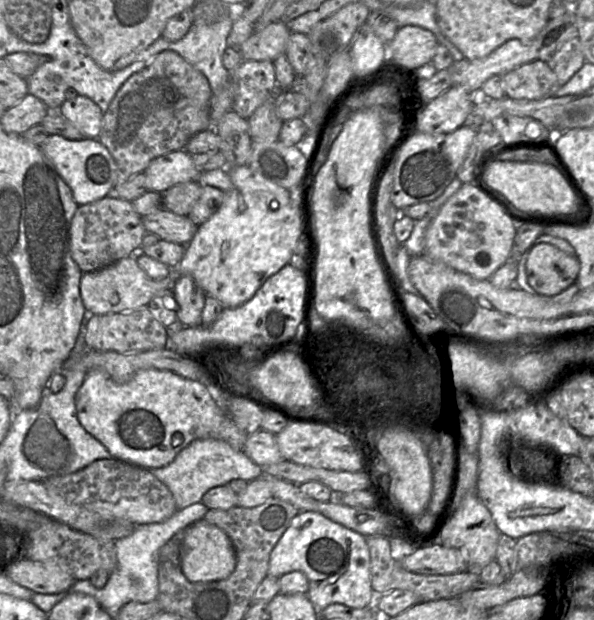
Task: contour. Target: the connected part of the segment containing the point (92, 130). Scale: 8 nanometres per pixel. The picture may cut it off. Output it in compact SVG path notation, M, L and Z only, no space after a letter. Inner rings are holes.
M78 95L72 100L65 100L58 111L68 119L82 134L85 138L97 139L100 135L101 128L103 125L104 112L101 108L90 98Z

